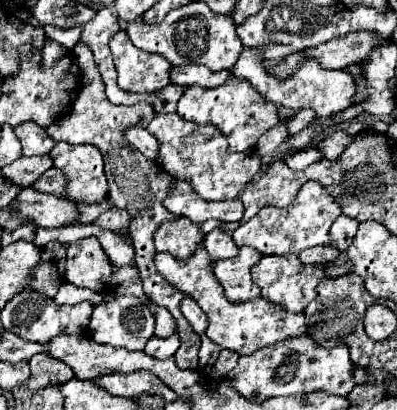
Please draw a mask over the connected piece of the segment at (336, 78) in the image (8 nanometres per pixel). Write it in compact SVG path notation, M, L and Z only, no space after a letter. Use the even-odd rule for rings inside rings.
M243 48L239 60L231 68L231 74L235 78L247 80L267 102L291 108L295 112L301 110L301 108L311 108L315 112L315 120L311 124L307 124L305 130L301 130L299 134L289 134L285 138L287 150L307 148L313 142L315 136L323 134L327 128L333 128L333 118L337 114L359 104L359 102L355 102L355 94L357 94L355 78L345 70L325 70L315 58L303 58L303 62L301 62L301 66L297 68L295 74L291 74L287 78L277 78L277 76L269 74L261 48Z

